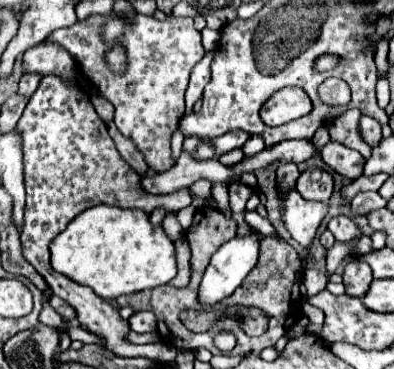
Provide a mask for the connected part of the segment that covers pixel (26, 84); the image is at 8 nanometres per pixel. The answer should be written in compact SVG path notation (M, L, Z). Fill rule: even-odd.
M25 72L23 78L21 78L21 82L19 82L19 92L23 92L25 96L31 96L31 94L37 90L39 82L41 82L41 74Z

